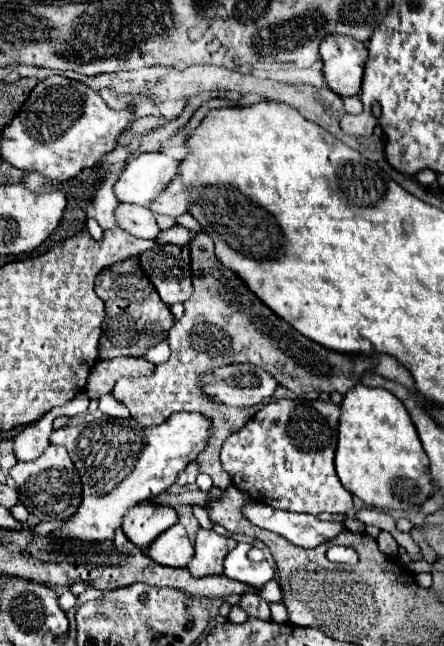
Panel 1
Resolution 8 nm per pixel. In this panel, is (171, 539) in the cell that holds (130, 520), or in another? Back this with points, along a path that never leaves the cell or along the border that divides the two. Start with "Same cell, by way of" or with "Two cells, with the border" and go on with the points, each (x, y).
Two cells, with the border (144, 550), (157, 537), (160, 537), (162, 532), (178, 523)

